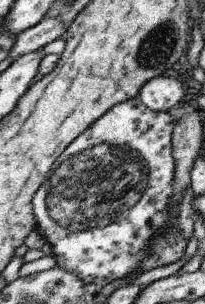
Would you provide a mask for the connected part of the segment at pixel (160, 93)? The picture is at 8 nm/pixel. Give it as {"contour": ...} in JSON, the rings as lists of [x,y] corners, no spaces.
{"contour":[[[157,76],[141,86],[138,94],[141,102],[153,112],[167,112],[178,102],[188,97],[183,91],[181,80],[173,76]]]}

